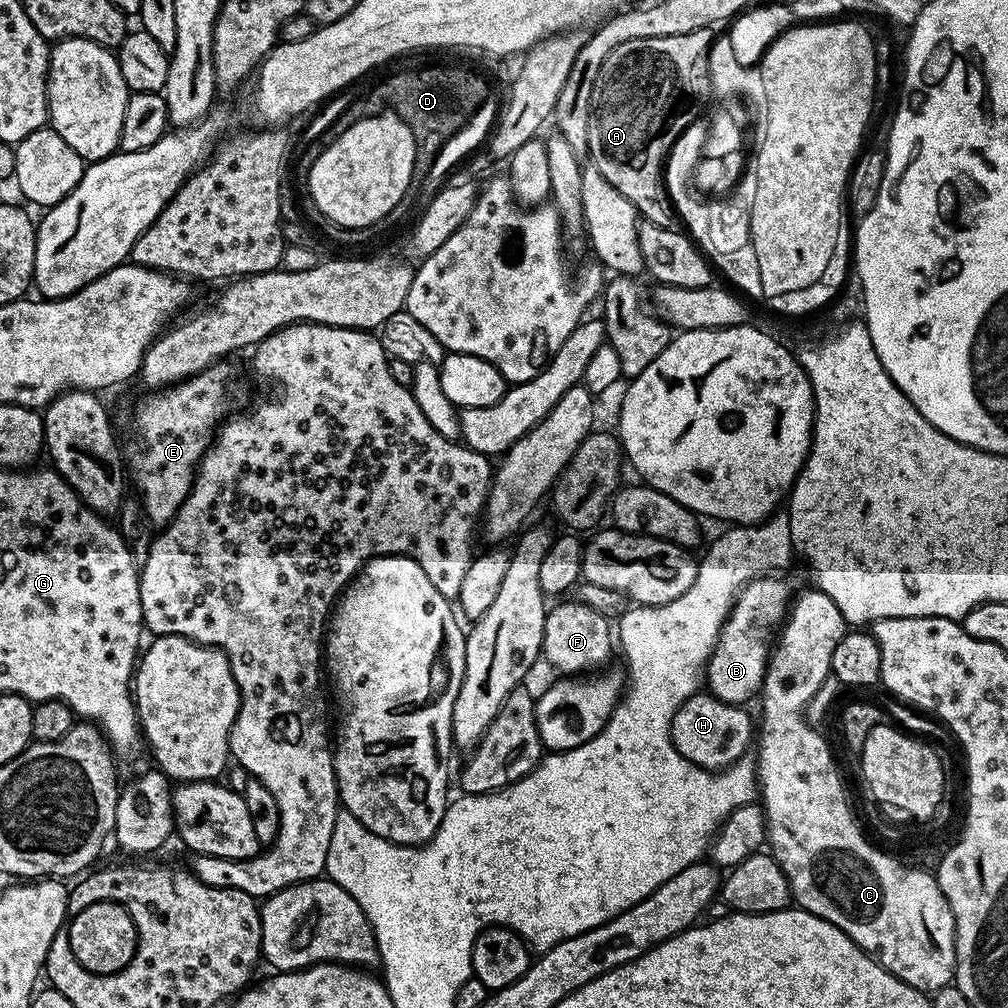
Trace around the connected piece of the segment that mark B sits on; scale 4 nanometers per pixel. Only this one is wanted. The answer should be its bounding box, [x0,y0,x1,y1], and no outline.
[706,574,794,705]

